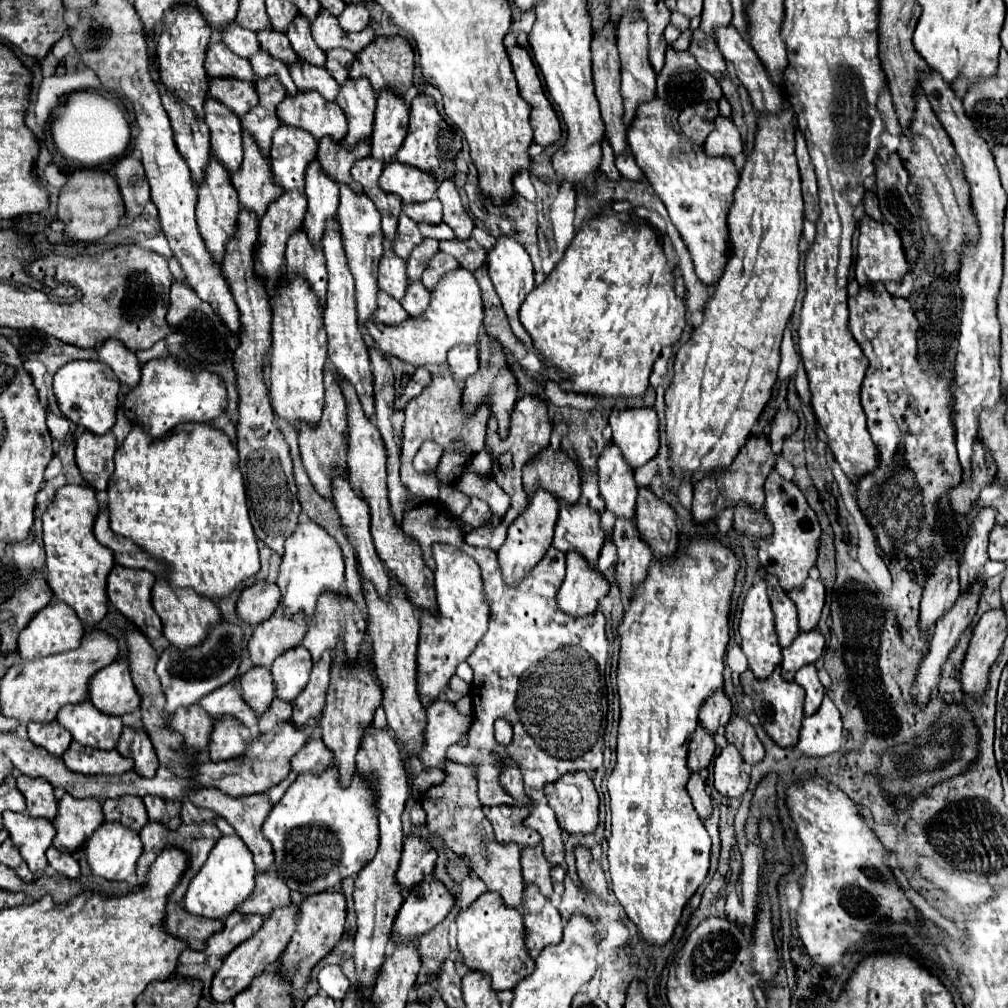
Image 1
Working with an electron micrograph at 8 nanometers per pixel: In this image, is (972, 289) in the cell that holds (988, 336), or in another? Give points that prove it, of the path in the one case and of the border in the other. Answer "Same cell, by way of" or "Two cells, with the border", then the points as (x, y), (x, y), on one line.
Same cell, by way of (978, 313)

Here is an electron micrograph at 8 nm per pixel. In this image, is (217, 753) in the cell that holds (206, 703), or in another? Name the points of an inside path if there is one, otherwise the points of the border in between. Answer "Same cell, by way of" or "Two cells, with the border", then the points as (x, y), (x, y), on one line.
Two cells, with the border (214, 721), (222, 720), (225, 716), (232, 716), (233, 718), (236, 718), (243, 726), (246, 726), (254, 735)

